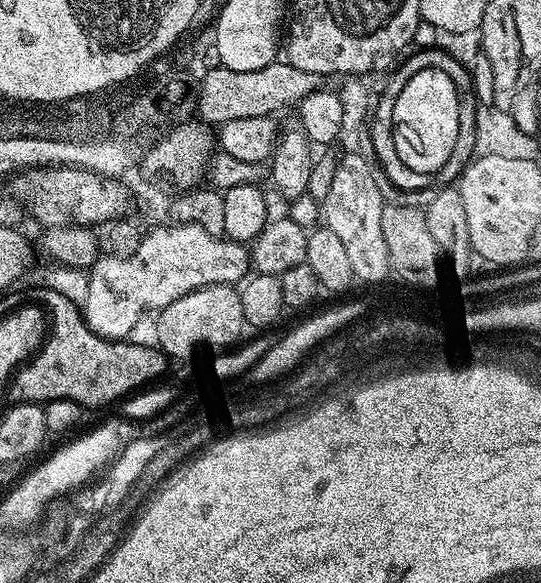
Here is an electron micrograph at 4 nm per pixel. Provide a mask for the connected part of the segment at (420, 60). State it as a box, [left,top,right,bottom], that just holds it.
[370,48,478,182]

